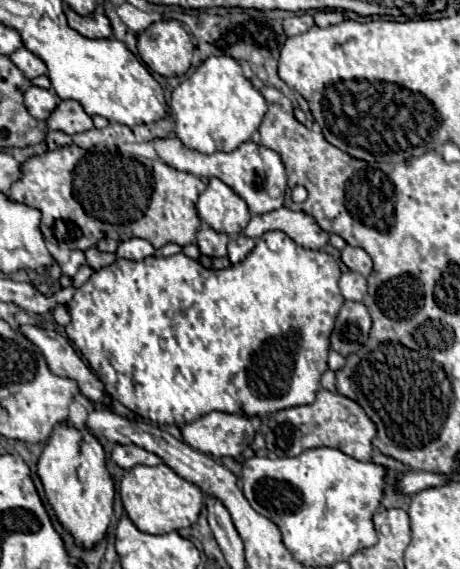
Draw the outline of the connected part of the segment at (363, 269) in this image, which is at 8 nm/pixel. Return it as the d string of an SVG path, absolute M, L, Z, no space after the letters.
M346 246L346 248L340 250L340 258L350 270L354 270L362 276L368 276L372 272L372 258L362 248Z

